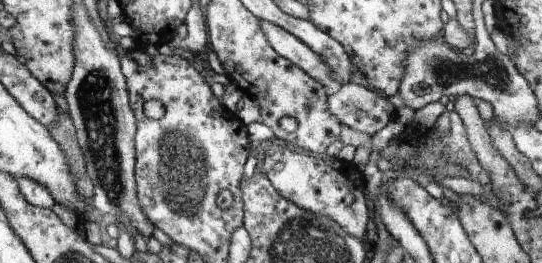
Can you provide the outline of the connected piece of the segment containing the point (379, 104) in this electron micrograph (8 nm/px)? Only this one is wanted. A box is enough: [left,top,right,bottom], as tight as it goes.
[328,84,395,136]

